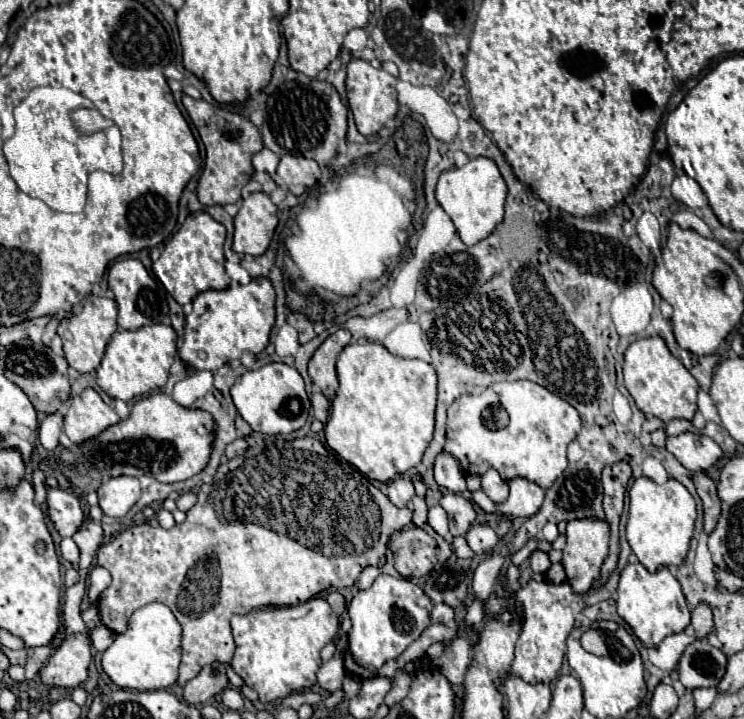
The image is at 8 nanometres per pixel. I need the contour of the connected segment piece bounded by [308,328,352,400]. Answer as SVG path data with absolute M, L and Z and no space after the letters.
M340 328L338 332L330 334L320 348L314 352L312 360L308 362L308 376L320 388L320 392L332 400L338 390L338 376L336 376L336 358L344 346L350 344L350 332Z

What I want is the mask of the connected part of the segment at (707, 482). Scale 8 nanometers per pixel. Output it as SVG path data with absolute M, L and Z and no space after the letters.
M704 472L696 474L696 490L704 504L704 532L710 534L716 528L716 522L720 518L720 498L716 494L716 484L710 480Z

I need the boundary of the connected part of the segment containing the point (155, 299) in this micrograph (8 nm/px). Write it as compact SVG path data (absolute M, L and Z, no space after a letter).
M132 256L116 259L108 270L108 288L114 292L114 300L118 304L118 326L124 330L138 330L140 326L150 324L168 324L168 302L166 290L156 280L144 264Z

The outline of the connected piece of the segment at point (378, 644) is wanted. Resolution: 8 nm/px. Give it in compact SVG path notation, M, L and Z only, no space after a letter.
M380 574L374 584L358 592L348 606L352 630L344 656L346 674L358 682L374 678L386 660L400 656L430 626L428 610L432 610L432 602L420 586Z

